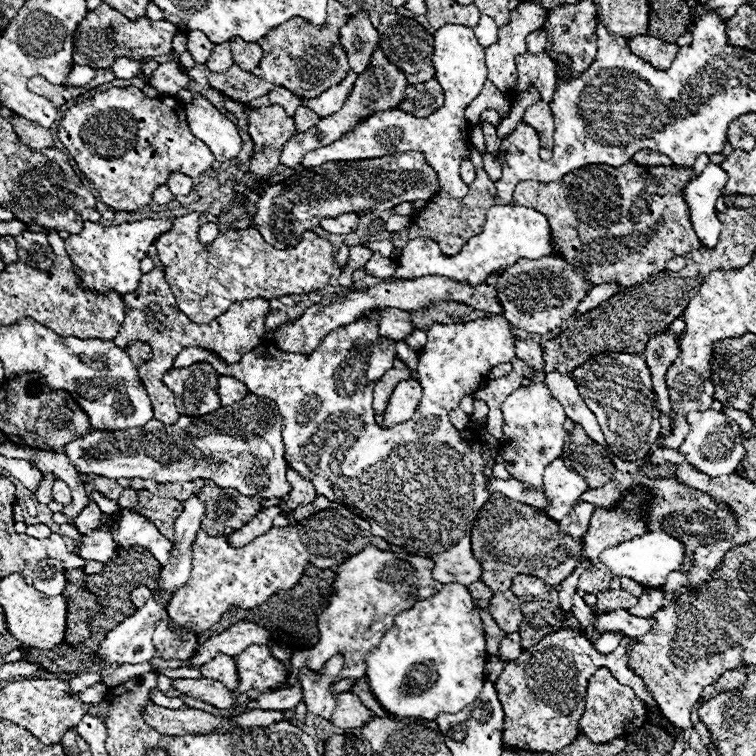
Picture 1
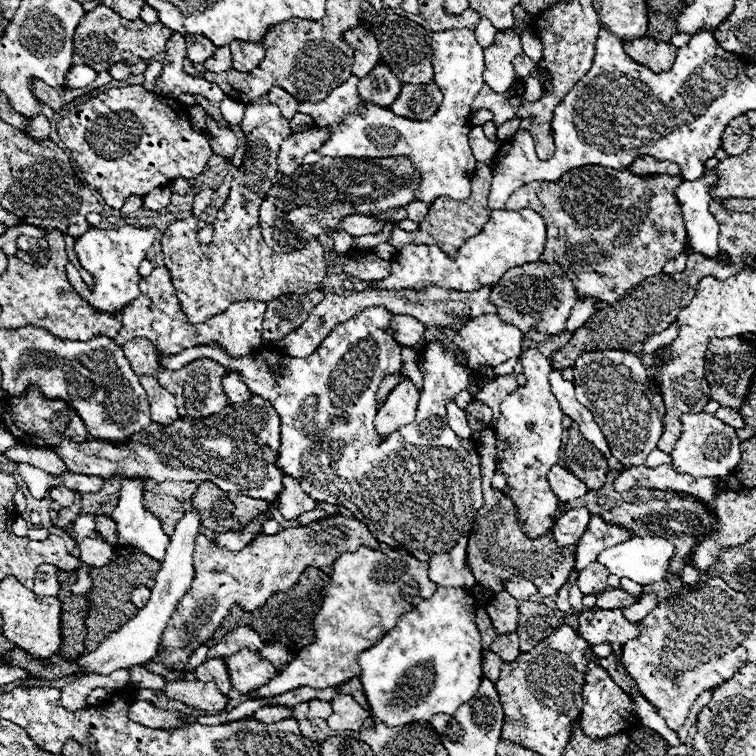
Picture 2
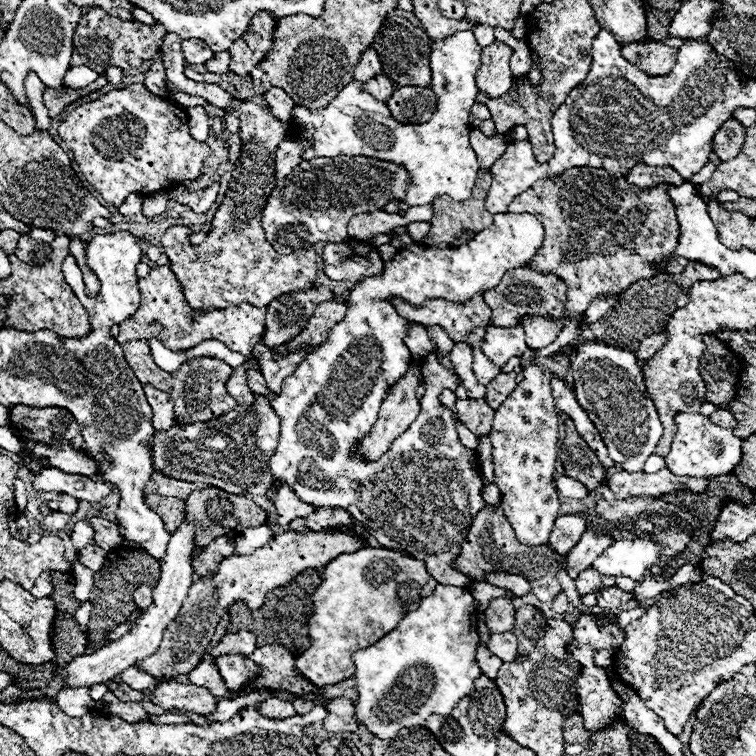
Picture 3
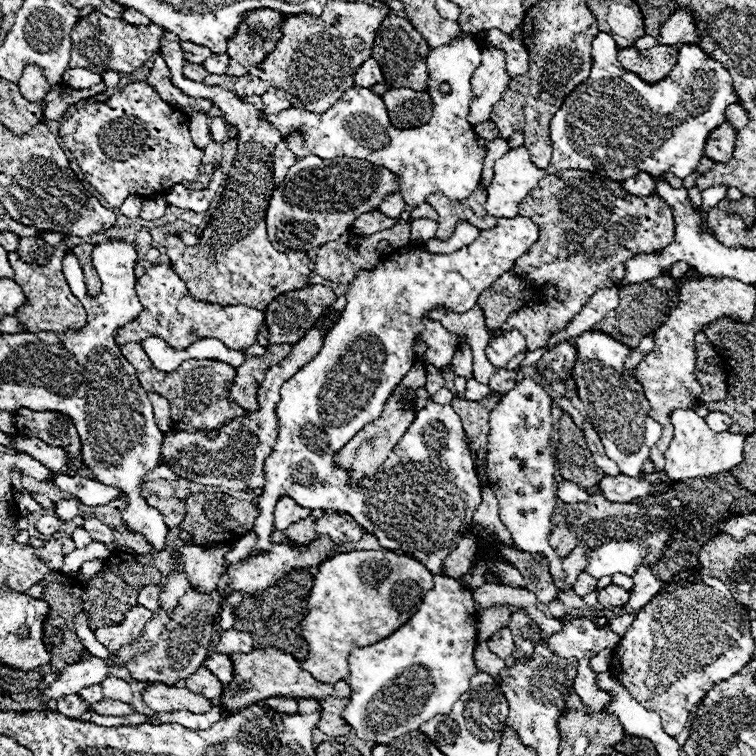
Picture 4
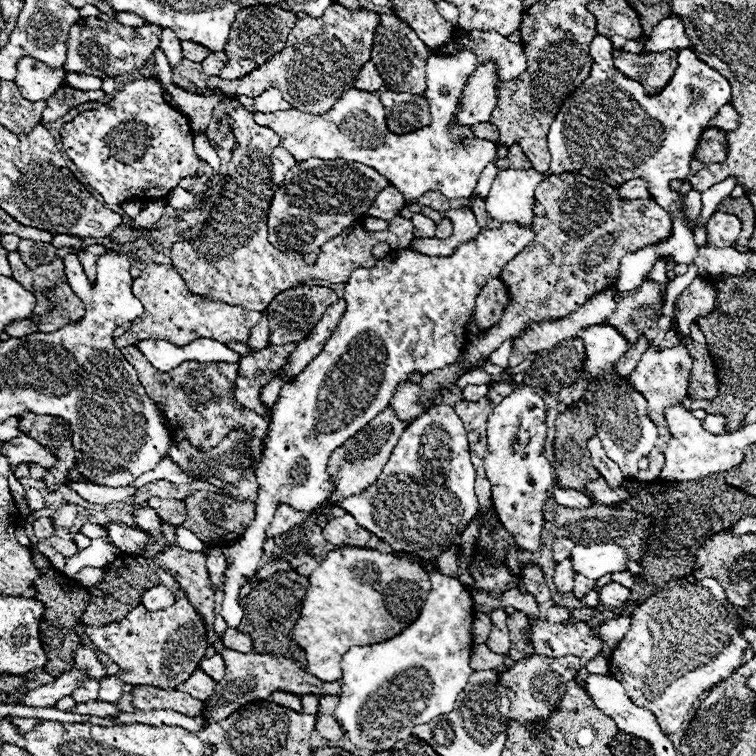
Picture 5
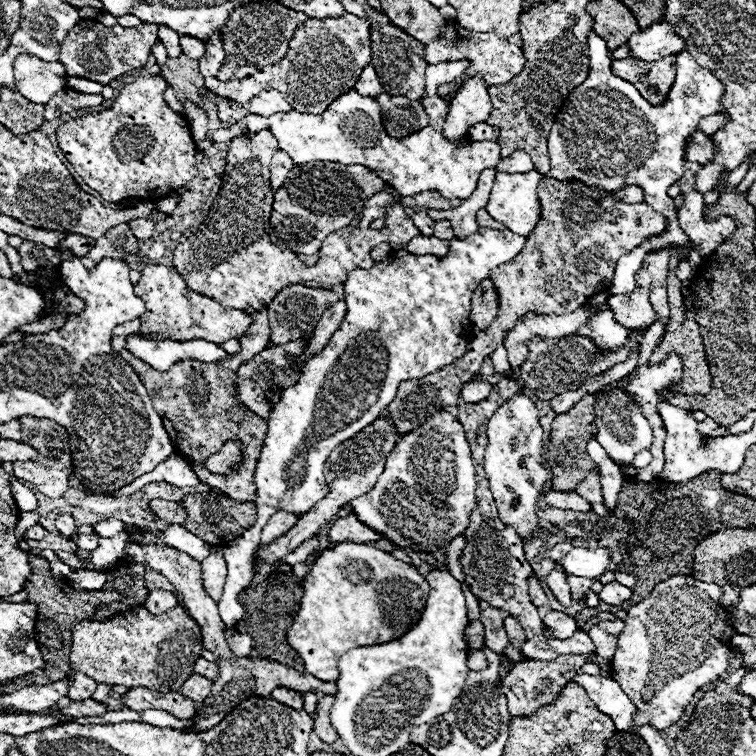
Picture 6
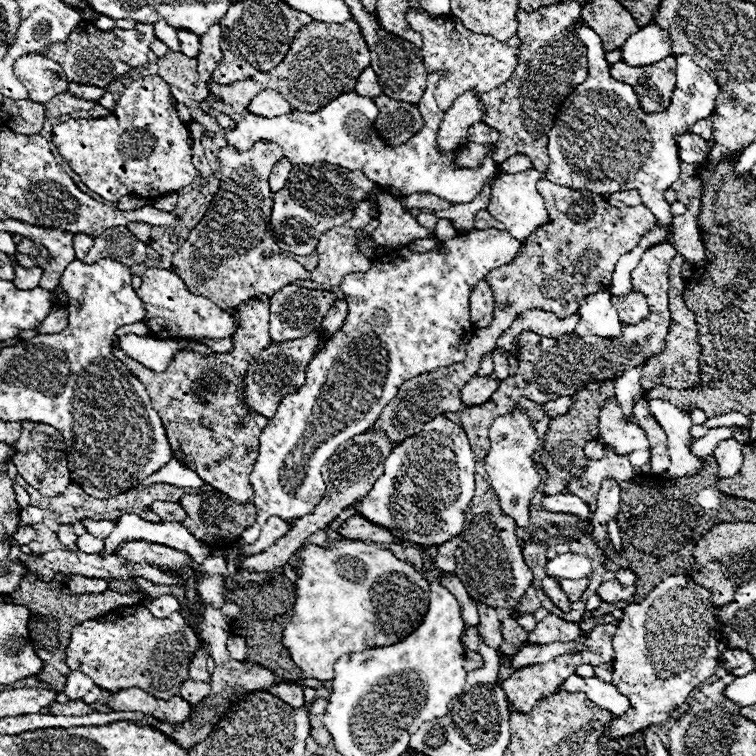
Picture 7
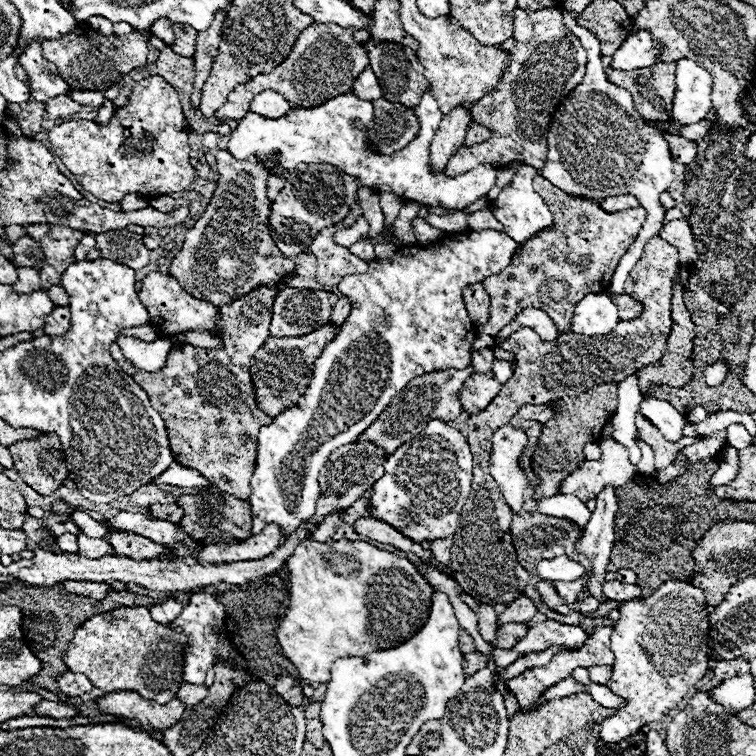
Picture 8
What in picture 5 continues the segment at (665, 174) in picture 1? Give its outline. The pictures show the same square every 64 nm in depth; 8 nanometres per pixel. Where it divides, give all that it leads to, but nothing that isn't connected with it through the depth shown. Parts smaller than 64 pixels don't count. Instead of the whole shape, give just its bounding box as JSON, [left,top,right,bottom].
[390,172,672,424]

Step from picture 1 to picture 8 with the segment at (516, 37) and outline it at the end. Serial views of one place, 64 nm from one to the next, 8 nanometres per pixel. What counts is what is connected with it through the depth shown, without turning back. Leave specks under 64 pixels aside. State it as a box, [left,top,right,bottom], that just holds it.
[430,108,470,172]

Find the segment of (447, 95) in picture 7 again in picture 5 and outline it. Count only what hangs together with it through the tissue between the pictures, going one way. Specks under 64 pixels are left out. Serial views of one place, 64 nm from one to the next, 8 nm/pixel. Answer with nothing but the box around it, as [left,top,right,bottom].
[430,30,526,82]

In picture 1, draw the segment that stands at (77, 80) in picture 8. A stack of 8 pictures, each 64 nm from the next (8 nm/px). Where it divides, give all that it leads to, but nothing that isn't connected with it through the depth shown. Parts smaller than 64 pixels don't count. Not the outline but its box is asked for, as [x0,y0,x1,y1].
[74,4,178,70]

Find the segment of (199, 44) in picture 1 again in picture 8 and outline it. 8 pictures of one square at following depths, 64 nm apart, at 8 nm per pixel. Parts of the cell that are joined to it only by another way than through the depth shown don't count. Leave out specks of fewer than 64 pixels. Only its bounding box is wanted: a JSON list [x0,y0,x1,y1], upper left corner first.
[170,24,196,56]

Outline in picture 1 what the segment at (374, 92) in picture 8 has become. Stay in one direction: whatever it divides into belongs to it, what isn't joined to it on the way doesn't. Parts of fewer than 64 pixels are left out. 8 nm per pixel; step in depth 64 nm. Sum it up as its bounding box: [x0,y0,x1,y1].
[340,14,378,74]

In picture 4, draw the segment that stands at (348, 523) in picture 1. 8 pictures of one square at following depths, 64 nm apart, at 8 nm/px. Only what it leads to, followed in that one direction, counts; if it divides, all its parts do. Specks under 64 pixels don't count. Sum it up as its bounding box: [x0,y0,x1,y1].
[124,536,338,686]

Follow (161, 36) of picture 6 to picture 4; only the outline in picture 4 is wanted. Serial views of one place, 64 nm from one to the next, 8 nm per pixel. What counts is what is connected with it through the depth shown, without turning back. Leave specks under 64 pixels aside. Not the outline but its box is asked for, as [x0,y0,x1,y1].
[160,31,312,310]

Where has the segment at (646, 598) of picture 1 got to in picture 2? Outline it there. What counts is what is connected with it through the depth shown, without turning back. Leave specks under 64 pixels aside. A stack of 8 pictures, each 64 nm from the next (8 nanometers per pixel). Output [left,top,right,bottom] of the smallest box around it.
[622,594,658,622]

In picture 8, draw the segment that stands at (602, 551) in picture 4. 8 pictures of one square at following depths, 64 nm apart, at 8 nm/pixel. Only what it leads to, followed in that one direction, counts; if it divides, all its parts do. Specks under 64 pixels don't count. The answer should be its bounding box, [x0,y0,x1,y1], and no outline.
[536,554,586,582]

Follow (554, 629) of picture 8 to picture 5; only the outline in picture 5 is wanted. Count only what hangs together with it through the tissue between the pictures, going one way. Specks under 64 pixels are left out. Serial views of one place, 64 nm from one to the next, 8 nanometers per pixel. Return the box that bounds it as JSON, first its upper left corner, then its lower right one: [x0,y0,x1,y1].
[546,606,570,624]

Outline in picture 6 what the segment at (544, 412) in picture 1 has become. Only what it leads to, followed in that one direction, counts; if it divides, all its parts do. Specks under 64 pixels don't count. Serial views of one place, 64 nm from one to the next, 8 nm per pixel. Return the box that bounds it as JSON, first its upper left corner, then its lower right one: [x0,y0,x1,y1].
[484,392,552,538]

